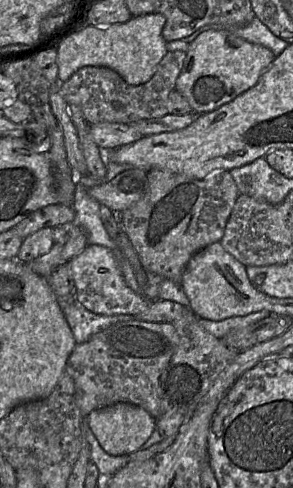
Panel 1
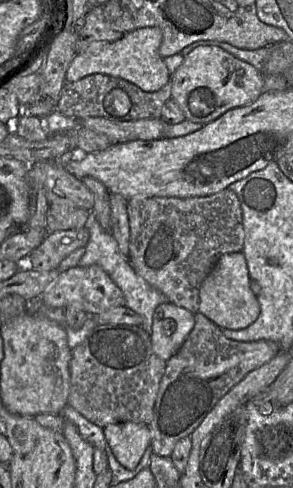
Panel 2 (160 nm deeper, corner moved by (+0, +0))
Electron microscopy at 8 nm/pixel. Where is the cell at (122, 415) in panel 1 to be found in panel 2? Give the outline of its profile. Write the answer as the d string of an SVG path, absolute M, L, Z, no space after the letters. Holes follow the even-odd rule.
M135 422L109 424L102 428L112 454L119 464L129 470L135 470L151 446L149 425Z

